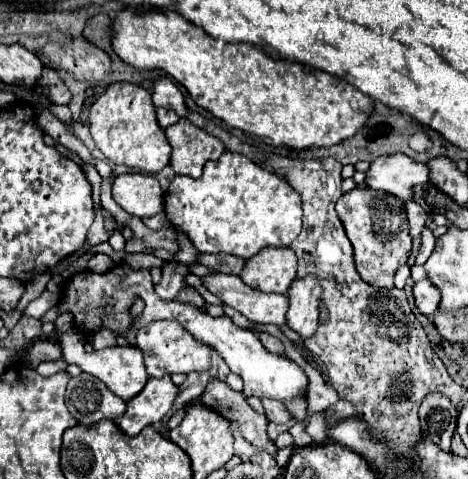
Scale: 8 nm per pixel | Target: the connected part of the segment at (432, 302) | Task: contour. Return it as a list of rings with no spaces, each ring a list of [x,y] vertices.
[[[422,279],[414,285],[414,299],[416,299],[416,307],[422,315],[434,315],[436,309],[438,309],[438,303],[440,303],[440,293],[438,289],[428,281],[428,279]]]

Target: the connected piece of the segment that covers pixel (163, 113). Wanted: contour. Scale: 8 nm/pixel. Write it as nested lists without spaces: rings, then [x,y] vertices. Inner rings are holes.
[[[158,109],[156,111],[156,115],[158,115],[158,123],[160,123],[160,127],[162,129],[166,129],[166,127],[170,127],[170,125],[174,125],[176,121],[180,121],[180,117],[176,115],[176,111],[172,111],[172,109]]]

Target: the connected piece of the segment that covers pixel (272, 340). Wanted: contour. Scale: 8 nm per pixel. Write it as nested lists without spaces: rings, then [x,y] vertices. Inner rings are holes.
[[[258,333],[258,337],[260,337],[262,345],[264,345],[268,351],[272,351],[272,353],[284,353],[284,345],[282,345],[282,341],[280,341],[278,337],[274,337],[274,335],[270,335],[270,333]]]

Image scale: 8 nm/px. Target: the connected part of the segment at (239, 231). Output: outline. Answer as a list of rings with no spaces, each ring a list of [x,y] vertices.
[[[224,151],[218,161],[208,161],[200,179],[176,175],[164,195],[164,211],[172,225],[184,231],[202,253],[228,253],[244,259],[254,257],[266,247],[288,247],[302,229],[300,195],[278,175],[258,167],[248,157]]]

